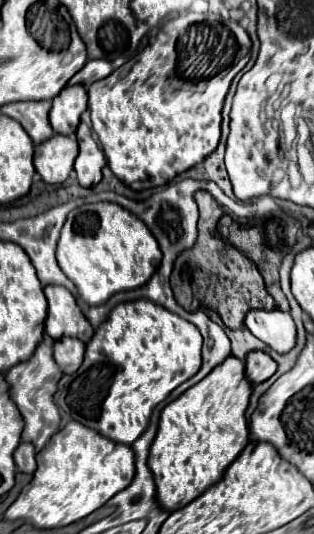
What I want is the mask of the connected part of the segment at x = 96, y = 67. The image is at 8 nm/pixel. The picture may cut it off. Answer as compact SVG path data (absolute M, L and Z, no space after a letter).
M87 60L85 66L69 80L69 84L93 84L101 78L107 78L109 74L113 72L113 66L111 62L105 62L105 60Z

